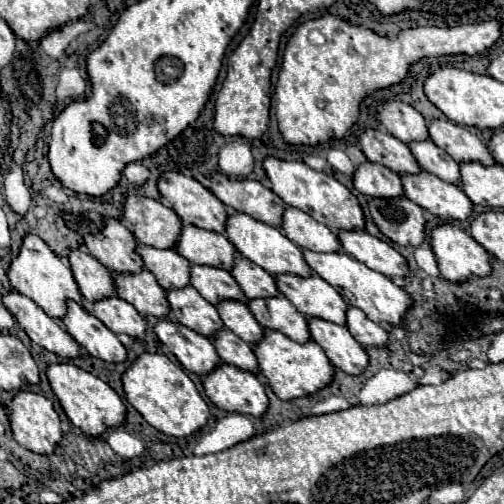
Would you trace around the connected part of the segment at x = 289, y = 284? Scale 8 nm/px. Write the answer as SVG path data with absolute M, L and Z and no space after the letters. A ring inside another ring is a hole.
M277 275L275 281L277 281L279 291L305 317L319 317L337 325L345 325L347 303L319 275L311 275L307 279L297 277L297 275Z

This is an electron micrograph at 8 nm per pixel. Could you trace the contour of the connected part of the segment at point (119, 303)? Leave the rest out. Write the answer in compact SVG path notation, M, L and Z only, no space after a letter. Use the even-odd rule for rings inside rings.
M109 297L93 303L93 315L103 321L113 333L125 333L137 339L145 337L147 321L137 313L131 303L119 297Z

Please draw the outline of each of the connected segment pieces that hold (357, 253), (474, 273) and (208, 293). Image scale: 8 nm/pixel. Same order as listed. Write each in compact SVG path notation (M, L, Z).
M345 231L339 233L339 241L345 247L345 253L365 263L369 269L383 273L385 277L407 277L409 265L407 259L395 251L389 243L365 233L365 231Z
M455 225L435 227L431 233L431 247L437 257L441 277L451 283L465 283L475 277L491 275L487 251Z
M193 265L191 267L191 285L201 293L203 299L217 305L227 299L235 299L239 303L247 303L241 287L233 279L233 275L225 269L209 267L209 265Z

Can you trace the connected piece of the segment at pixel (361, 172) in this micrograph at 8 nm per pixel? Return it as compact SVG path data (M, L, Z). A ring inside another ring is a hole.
M365 161L363 165L359 165L353 175L353 183L355 189L367 197L379 197L379 199L403 197L401 177L379 163Z

